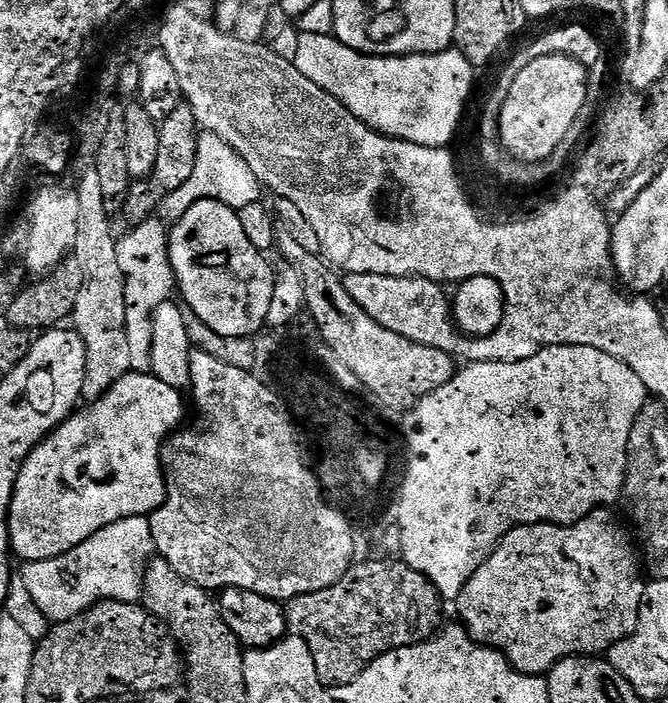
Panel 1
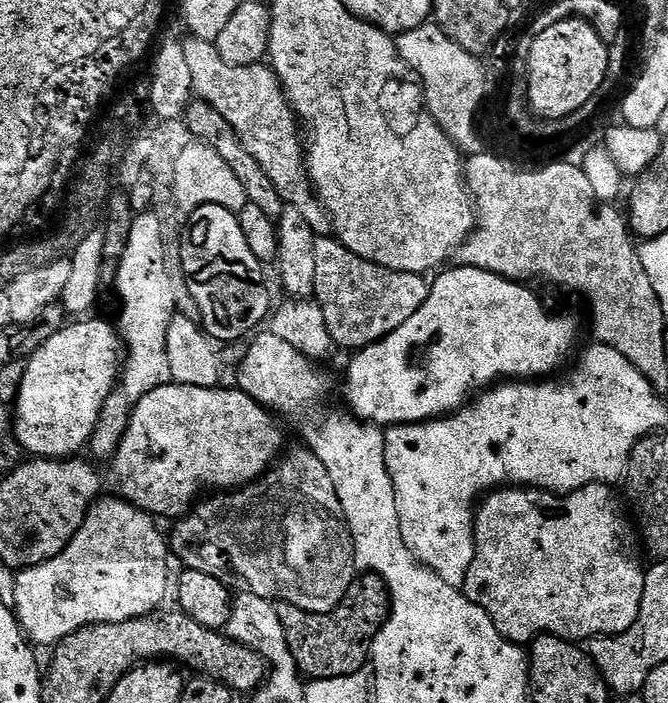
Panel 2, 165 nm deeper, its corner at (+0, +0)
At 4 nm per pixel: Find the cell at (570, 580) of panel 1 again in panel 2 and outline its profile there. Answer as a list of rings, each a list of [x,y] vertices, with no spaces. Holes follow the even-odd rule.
[[[591,484],[591,485],[590,485],[590,486],[586,486],[586,487],[585,487],[585,488],[579,488],[579,490],[577,490],[577,492],[569,492],[569,493],[567,493],[567,494],[553,494],[553,493],[550,493],[550,492],[542,492],[542,491],[539,491],[539,490],[537,490],[537,489],[535,489],[535,488],[526,488],[526,487],[523,487],[523,486],[505,486],[505,487],[503,487],[503,488],[501,488],[501,489],[499,489],[499,490],[493,490],[493,491],[491,491],[491,492],[489,492],[489,493],[487,493],[487,495],[485,495],[485,496],[484,496],[484,497],[483,497],[483,499],[481,499],[481,500],[480,500],[480,501],[479,501],[479,504],[478,504],[478,507],[477,507],[477,509],[476,509],[476,553],[475,553],[475,554],[474,554],[474,562],[470,562],[470,570],[469,570],[469,571],[468,571],[468,573],[467,573],[467,574],[466,574],[466,578],[465,578],[465,579],[464,579],[464,587],[463,587],[463,589],[462,589],[462,591],[463,591],[463,593],[464,593],[464,595],[466,595],[466,596],[468,596],[468,597],[469,597],[469,598],[470,598],[470,602],[474,602],[474,603],[475,603],[475,604],[477,604],[477,605],[478,605],[478,606],[482,606],[482,610],[486,610],[486,614],[490,614],[490,618],[491,618],[491,619],[492,619],[492,621],[493,621],[493,622],[494,622],[494,626],[498,626],[498,634],[502,634],[502,635],[503,635],[503,636],[504,636],[504,637],[506,637],[506,638],[507,638],[507,640],[508,640],[508,641],[510,641],[510,643],[512,643],[512,644],[519,644],[519,645],[521,645],[521,646],[528,646],[528,645],[531,645],[531,643],[532,643],[532,641],[533,641],[533,640],[535,640],[535,639],[536,639],[536,637],[538,637],[538,636],[557,636],[557,637],[558,637],[558,638],[562,638],[562,639],[563,639],[563,640],[570,640],[570,641],[573,641],[573,642],[587,642],[587,641],[589,641],[589,640],[591,640],[591,639],[593,639],[593,638],[603,638],[603,637],[605,637],[605,636],[620,636],[620,635],[622,635],[622,634],[623,634],[623,632],[625,632],[625,631],[626,631],[626,630],[630,630],[630,626],[634,626],[634,622],[635,622],[635,621],[636,621],[636,619],[637,619],[637,618],[638,618],[638,614],[639,614],[639,613],[640,613],[640,607],[641,607],[641,606],[642,606],[642,594],[643,594],[643,593],[644,593],[644,574],[645,574],[645,571],[646,571],[646,568],[645,568],[645,565],[643,565],[643,566],[642,566],[642,565],[640,565],[640,556],[639,556],[639,554],[638,554],[638,553],[636,553],[636,544],[637,544],[637,548],[638,548],[638,536],[637,536],[637,533],[636,533],[636,532],[635,532],[635,531],[634,531],[634,528],[633,528],[633,525],[632,525],[632,524],[631,524],[631,523],[630,523],[630,520],[629,520],[629,517],[628,517],[628,516],[627,516],[627,515],[626,515],[626,512],[625,512],[625,509],[624,509],[624,508],[623,508],[623,507],[622,507],[622,504],[621,504],[621,508],[622,508],[622,509],[620,509],[620,504],[619,504],[619,502],[618,502],[618,501],[616,501],[616,496],[615,496],[615,494],[614,494],[614,493],[612,493],[612,491],[613,491],[613,489],[612,489],[612,488],[611,488],[611,487],[609,487],[609,485],[607,485],[607,484]]]

